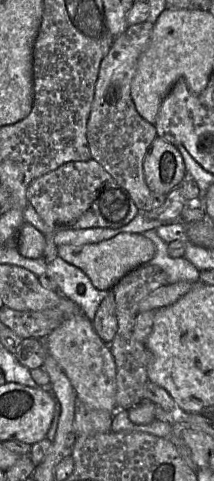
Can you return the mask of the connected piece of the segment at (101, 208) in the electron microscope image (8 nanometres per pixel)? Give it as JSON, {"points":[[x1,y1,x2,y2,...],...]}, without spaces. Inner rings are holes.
{"points":[[95,160,69,162,35,180,27,188,27,200,47,226,45,262,58,257,54,235,68,229,112,228,129,224,140,212,128,192]]}

